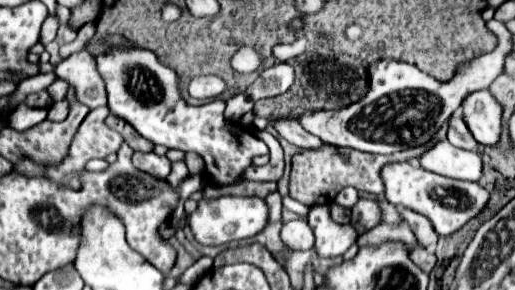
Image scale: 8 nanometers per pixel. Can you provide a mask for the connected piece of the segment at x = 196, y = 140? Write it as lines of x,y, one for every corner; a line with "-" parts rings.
115,49
97,57
97,69
107,83
109,109
113,115
129,121
137,133
155,145
169,149
195,151
205,161
205,171
219,185
233,185
241,181
241,173
251,165
255,155
267,155
267,145
253,137
249,131
233,125
223,117
225,101
215,99
205,107
187,105
177,89
177,75
161,65
151,51
141,49

